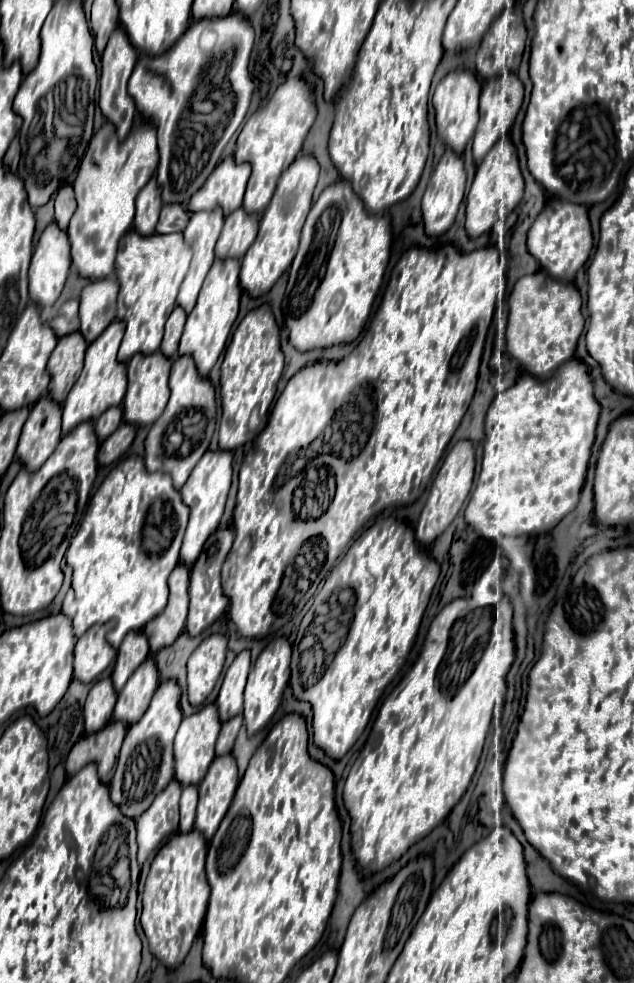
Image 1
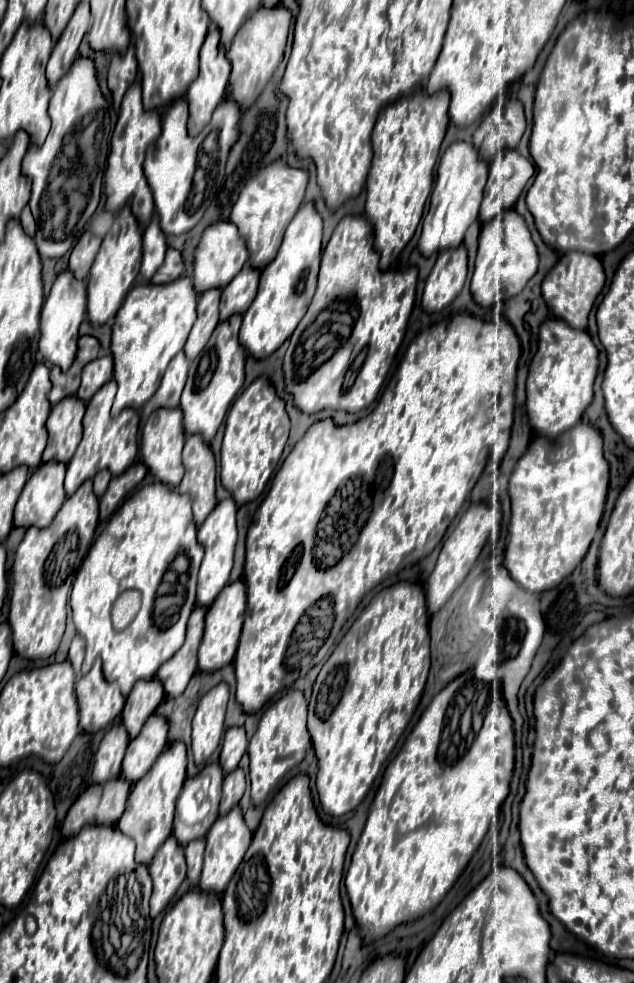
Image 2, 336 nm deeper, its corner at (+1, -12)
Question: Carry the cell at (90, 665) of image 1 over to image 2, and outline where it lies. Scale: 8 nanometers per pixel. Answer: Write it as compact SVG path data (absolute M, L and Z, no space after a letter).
M99 662L93 664L89 674L81 676L75 692L79 700L79 726L91 734L115 720L125 704L125 696L117 686L105 682Z

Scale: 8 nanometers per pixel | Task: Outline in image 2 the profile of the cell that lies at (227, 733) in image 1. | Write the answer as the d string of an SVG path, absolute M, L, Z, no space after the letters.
M237 768L233 770L233 774L227 774L223 778L223 796L219 804L219 814L227 814L235 804L239 804L243 792L245 792L245 772Z

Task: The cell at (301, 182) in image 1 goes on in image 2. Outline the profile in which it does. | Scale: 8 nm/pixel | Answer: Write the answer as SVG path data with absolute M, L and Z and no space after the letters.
M305 202L285 230L283 244L277 256L261 270L261 282L255 300L243 314L239 342L255 358L265 358L275 352L295 330L303 318L317 284L319 258L321 258L321 230L323 222L313 202Z

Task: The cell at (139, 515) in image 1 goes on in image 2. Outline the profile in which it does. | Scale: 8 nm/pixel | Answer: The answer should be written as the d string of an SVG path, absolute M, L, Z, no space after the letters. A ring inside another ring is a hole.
M153 482L149 486L141 486L133 492L109 518L103 532L95 538L89 554L81 562L69 604L73 612L73 624L79 636L85 640L85 662L81 672L87 674L97 658L103 662L103 676L107 682L117 682L121 694L129 694L137 680L151 680L157 668L169 660L185 640L185 624L195 608L195 586L197 586L197 570L203 558L203 546L197 540L197 524L193 522L191 502L189 498L177 494L171 486L163 482ZM135 588L141 592L141 610L137 612L131 626L121 632L113 632L111 628L111 604L115 602L117 594Z

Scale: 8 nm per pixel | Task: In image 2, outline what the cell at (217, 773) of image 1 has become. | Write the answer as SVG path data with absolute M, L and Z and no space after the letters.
M233 806L233 810L229 810L229 814L225 814L225 818L219 816L215 820L215 824L209 828L209 832L205 836L207 850L205 850L205 862L203 862L203 872L201 872L201 880L199 880L201 890L209 890L209 892L217 892L217 894L221 894L225 890L227 882L231 880L237 866L241 864L245 850L249 848L251 836L253 834L245 824L239 806Z

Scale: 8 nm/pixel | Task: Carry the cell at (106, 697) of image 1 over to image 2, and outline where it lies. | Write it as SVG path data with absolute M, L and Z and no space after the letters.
M121 722L113 724L97 752L95 752L95 764L93 764L93 782L105 782L109 778L117 778L121 776L121 760L123 760L123 754L125 754L125 748L129 744L129 736L127 736L127 730Z

